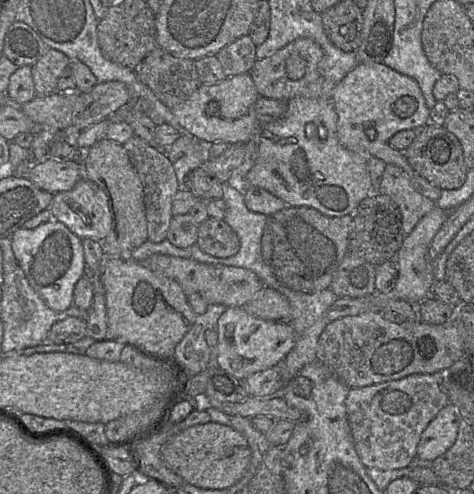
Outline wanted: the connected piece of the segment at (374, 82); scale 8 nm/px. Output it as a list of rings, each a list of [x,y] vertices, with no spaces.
[[[358,63],[345,77],[340,81],[332,90],[329,100],[332,102],[334,109],[338,116],[337,121],[337,135],[340,143],[349,150],[363,153],[367,156],[372,156],[371,151],[377,151],[385,143],[388,143],[389,139],[399,131],[412,129],[419,130],[426,125],[430,120],[430,109],[428,108],[422,91],[417,81],[409,76],[403,75],[392,68],[386,66],[383,63]]]

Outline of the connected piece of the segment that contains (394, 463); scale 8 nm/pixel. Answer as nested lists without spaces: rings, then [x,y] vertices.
[[[451,373],[412,374],[399,380],[349,389],[345,401],[347,420],[354,448],[366,468],[394,470],[414,463],[422,432],[449,403],[444,383]]]

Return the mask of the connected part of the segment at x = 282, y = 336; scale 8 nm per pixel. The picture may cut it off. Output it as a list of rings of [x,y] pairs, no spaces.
[[[229,307],[217,323],[217,365],[238,379],[277,365],[293,348],[295,331],[290,324],[256,318],[241,307]]]

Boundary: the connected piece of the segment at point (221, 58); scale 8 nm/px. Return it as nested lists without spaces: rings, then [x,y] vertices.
[[[245,35],[221,49],[216,57],[225,76],[248,73],[256,61],[256,47],[250,36]]]

